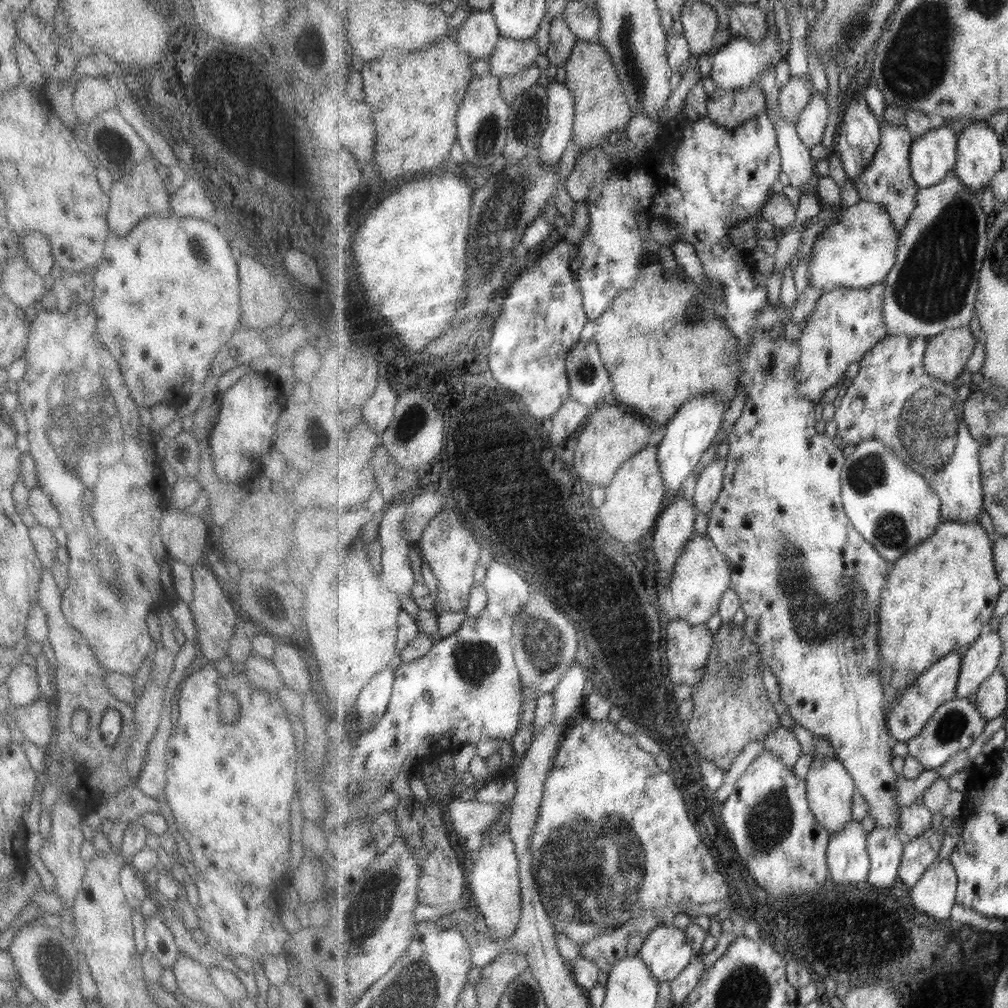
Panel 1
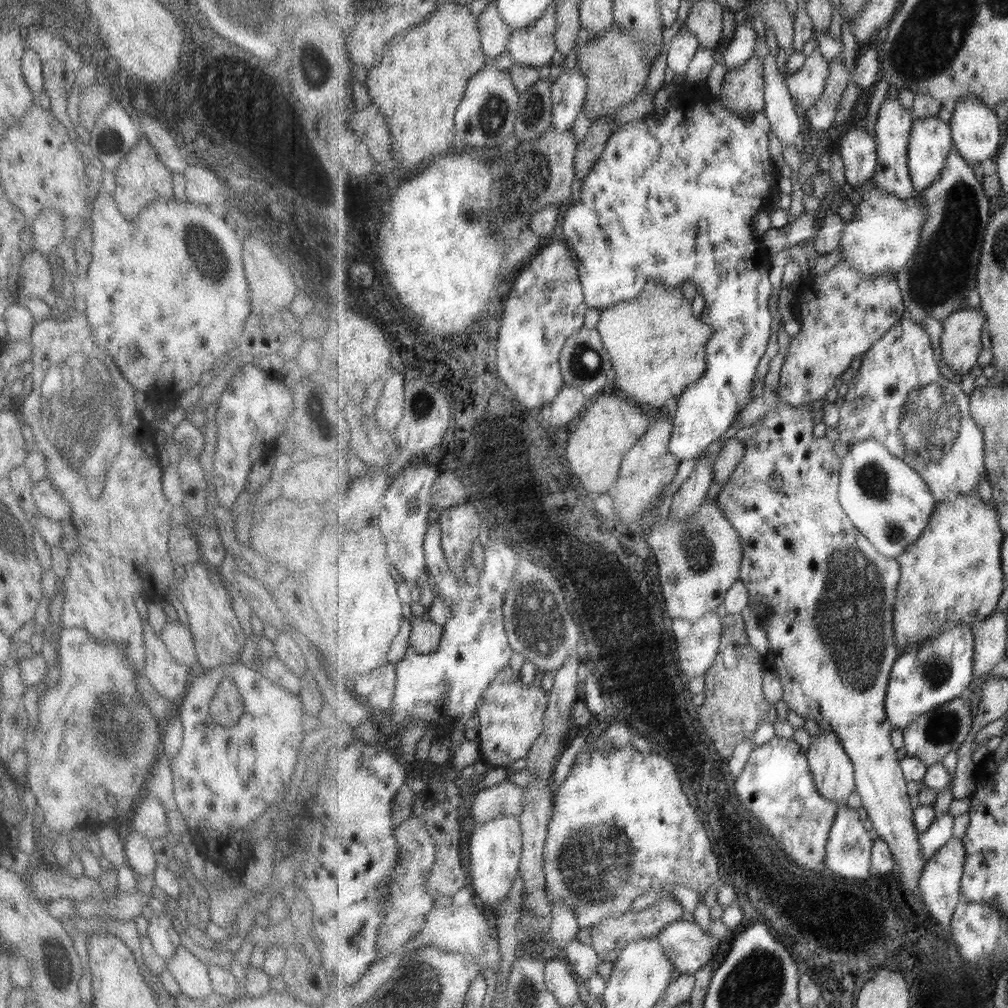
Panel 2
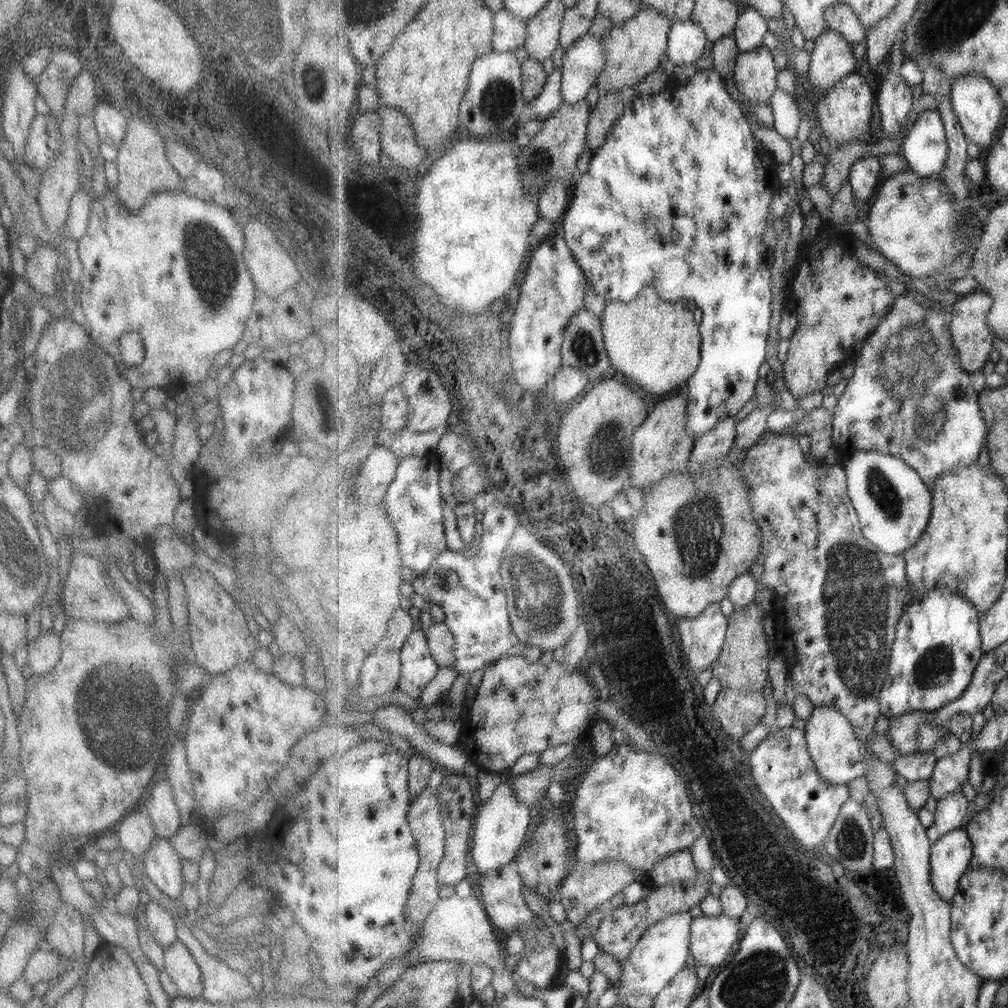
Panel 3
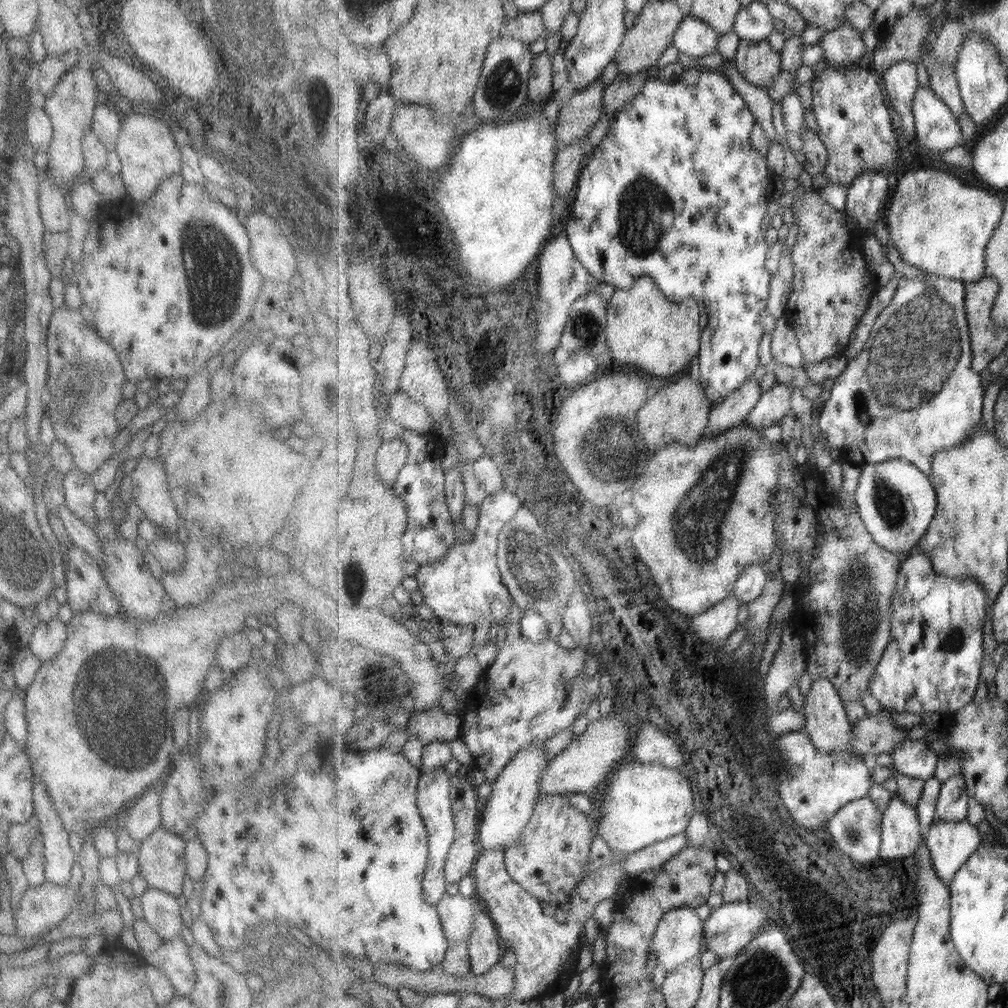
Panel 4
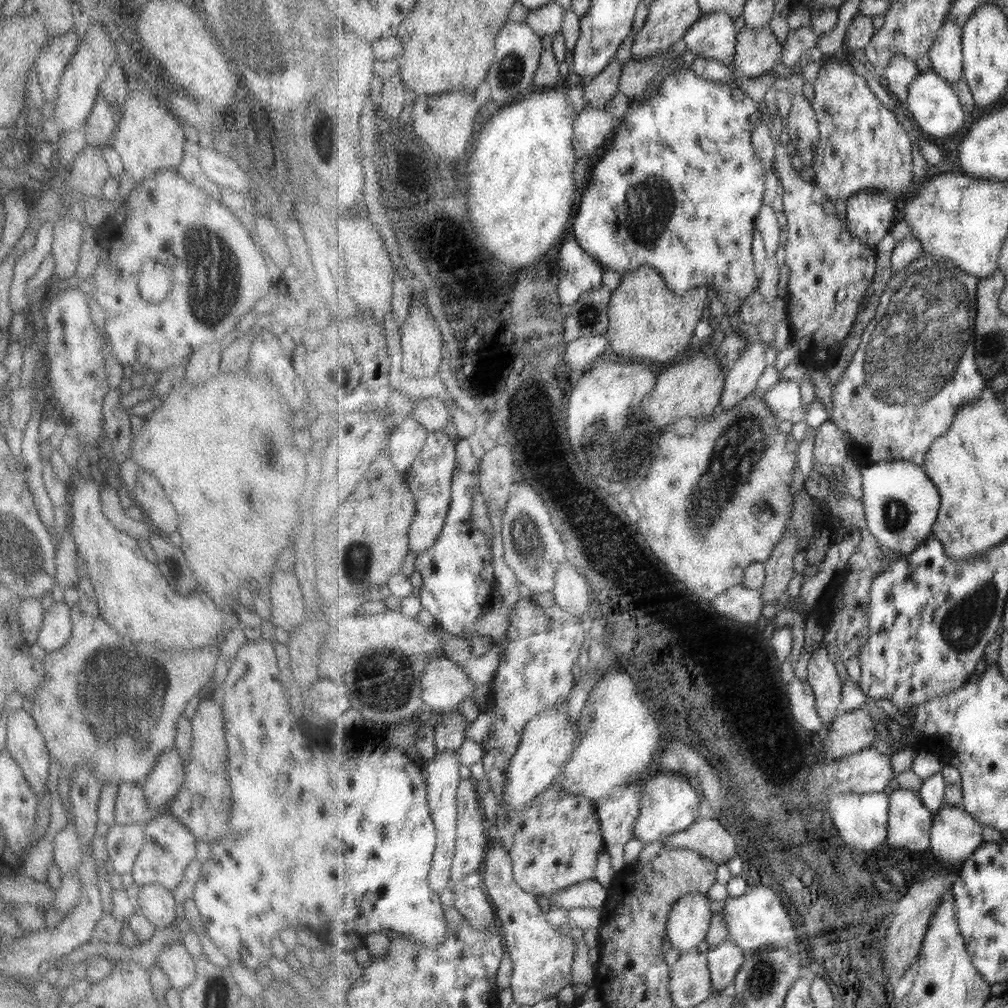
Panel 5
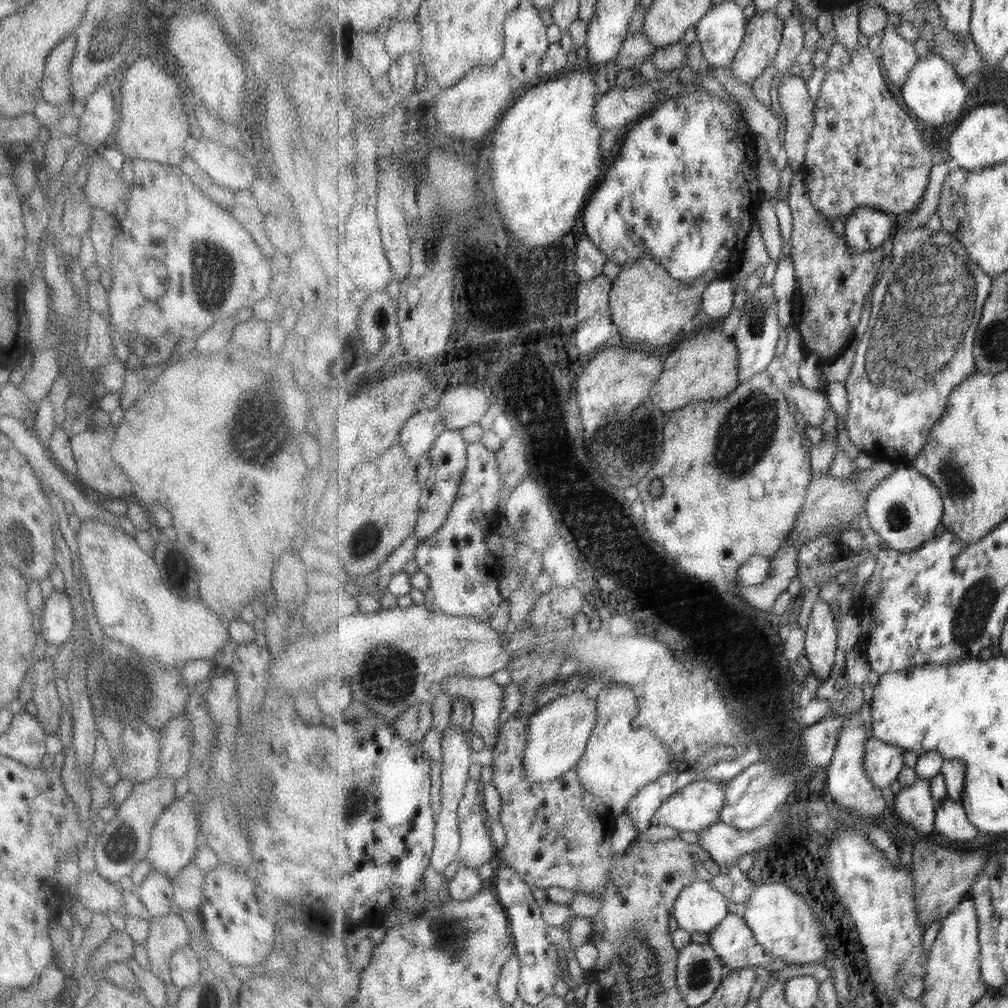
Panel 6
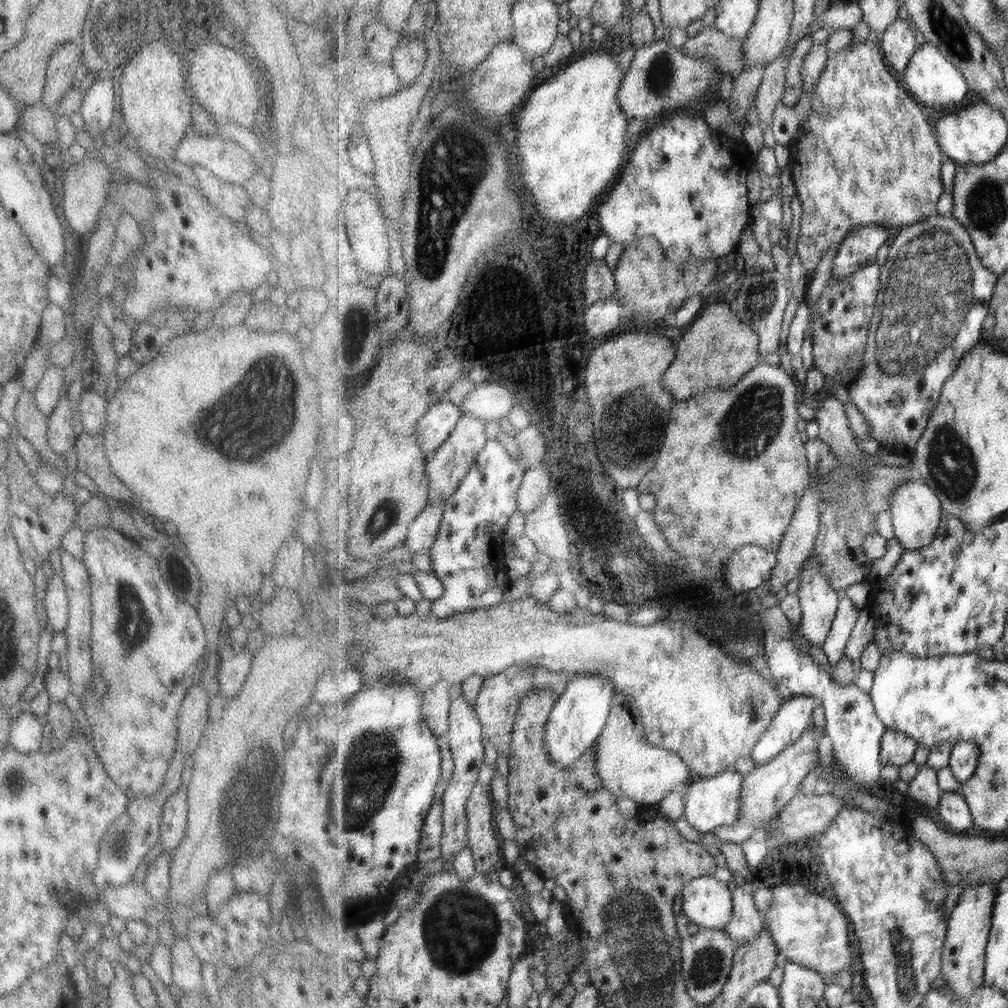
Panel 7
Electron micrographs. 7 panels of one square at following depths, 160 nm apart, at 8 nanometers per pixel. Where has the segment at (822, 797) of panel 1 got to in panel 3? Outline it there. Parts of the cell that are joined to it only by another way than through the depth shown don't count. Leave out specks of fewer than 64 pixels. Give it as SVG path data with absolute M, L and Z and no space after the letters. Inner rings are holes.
M817 707L806 721L805 742L815 761L815 767L819 769L819 776L829 784L850 784L852 780L866 776L875 760L879 762L869 746L858 739L854 728L854 724L835 707Z

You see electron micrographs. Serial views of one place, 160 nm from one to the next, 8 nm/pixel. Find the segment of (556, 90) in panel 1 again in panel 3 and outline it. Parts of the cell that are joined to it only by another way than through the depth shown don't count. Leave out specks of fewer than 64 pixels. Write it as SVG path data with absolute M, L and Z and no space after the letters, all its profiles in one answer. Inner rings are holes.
M591 33L581 37L562 58L562 95L564 103L583 102L605 68L608 52L601 38Z

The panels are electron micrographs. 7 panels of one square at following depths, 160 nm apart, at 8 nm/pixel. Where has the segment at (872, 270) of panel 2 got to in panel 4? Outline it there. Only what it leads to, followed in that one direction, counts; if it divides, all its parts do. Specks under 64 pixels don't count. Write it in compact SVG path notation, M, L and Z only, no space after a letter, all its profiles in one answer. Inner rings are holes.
M911 170L905 175L899 178L896 187L894 188L893 196L891 196L890 204L886 210L885 222L888 226L890 233L890 238L888 242L888 248L895 248L899 252L899 257L907 264L915 266L918 270L923 270L924 274L935 274L950 280L959 280L967 283L980 282L983 278L987 277L987 267L986 267L986 246L990 243L991 237L994 235L995 229L998 228L999 223L1003 218L1003 207L1004 202L1001 198L997 198L995 191L984 186L973 187L965 182L961 182L957 176L949 174L949 172L943 172L943 170Z

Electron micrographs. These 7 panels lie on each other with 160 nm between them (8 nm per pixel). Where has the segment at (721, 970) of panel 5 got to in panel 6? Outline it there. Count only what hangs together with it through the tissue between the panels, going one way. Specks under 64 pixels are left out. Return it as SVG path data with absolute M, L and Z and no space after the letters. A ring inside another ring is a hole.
M740 911L730 914L713 932L709 933L709 943L721 956L722 963L732 970L746 966L759 966L765 962L765 949L757 942Z

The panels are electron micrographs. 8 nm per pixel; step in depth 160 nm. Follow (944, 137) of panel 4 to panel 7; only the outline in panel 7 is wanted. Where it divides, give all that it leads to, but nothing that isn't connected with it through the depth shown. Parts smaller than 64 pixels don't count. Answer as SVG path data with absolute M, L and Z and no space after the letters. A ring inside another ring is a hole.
M927 42L915 51L910 66L903 74L902 81L911 95L917 98L921 104L931 108L957 106L959 102L963 102L967 98L970 87L962 69L954 61L949 60L939 48Z

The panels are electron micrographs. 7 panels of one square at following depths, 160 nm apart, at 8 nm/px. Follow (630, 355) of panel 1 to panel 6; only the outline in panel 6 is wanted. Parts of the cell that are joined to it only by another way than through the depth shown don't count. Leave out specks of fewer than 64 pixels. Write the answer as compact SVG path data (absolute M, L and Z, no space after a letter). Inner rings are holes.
M650 252L633 264L621 265L620 272L612 280L610 294L610 313L618 329L618 342L651 352L673 344L673 338L677 338L681 330L689 329L690 319L702 317L705 290L718 277L717 272L711 271L691 282L675 280Z

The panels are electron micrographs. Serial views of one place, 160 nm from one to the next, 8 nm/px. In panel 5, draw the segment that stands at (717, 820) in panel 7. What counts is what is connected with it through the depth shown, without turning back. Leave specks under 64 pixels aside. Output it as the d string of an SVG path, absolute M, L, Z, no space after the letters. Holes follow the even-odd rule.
M662 771L641 782L644 786L643 806L635 823L634 838L642 840L643 844L664 840L676 832L687 830L688 826L701 819L701 789L698 786L693 788L692 782L686 776Z

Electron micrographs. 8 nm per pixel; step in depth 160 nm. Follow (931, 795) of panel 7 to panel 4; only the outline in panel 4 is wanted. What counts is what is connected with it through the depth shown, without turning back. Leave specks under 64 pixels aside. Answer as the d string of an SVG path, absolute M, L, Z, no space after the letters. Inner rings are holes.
M895 793L884 811L880 857L895 860L913 856L923 841L925 834L916 807Z

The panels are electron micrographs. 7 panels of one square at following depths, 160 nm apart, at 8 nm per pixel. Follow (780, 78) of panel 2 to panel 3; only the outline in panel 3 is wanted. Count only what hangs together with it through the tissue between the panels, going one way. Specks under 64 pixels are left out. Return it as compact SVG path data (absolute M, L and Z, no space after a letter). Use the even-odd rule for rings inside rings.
M778 89L770 100L770 107L774 117L774 129L787 140L796 138L803 116L798 97Z

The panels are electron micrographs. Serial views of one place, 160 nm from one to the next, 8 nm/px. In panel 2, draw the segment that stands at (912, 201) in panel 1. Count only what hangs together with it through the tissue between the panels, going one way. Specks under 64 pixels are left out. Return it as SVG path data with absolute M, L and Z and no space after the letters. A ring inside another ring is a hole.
M887 98L885 102L881 100L875 124L879 160L877 172L872 180L875 181L875 187L882 188L901 200L913 199L917 191L908 165L908 147L914 121L911 109L903 108L898 99Z

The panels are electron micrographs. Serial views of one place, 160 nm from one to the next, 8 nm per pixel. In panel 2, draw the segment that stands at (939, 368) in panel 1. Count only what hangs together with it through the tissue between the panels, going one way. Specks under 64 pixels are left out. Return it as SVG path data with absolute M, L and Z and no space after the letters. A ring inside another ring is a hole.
M968 306L948 316L942 324L940 354L942 362L961 376L967 376L977 364L979 352L983 350L981 336L986 313Z

